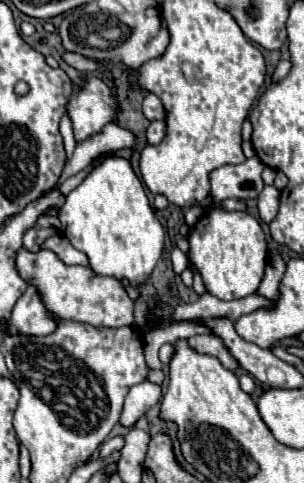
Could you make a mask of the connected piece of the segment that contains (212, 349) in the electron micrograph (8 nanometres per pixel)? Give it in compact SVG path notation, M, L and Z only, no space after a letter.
M194 335L194 337L188 339L188 345L196 353L204 353L204 355L216 357L230 371L234 371L238 367L236 361L232 361L232 355L228 353L228 349L224 349L224 345L220 345L218 337L212 337L212 335Z

